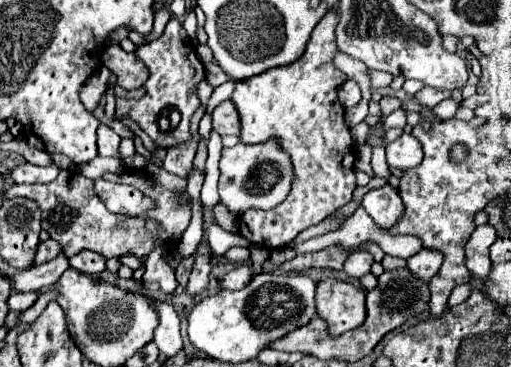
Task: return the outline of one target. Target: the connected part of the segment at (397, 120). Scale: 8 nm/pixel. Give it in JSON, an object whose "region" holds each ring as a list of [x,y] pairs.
{"region":[[[398,108],[398,110],[394,110],[390,116],[384,116],[374,128],[378,128],[378,130],[382,130],[384,134],[390,130],[390,128],[404,128],[406,126],[406,118],[404,118],[404,110],[402,108]]]}

